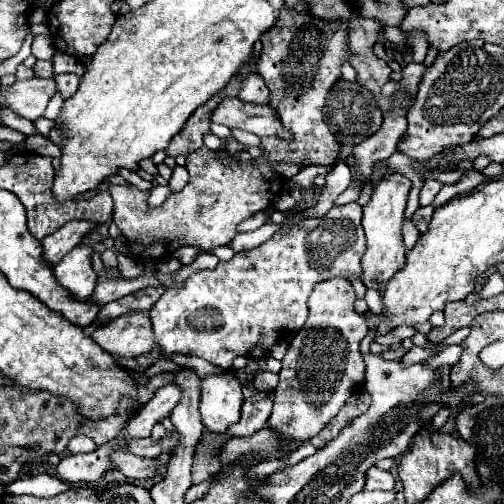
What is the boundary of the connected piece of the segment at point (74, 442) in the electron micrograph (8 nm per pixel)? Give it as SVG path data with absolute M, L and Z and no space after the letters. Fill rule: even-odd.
M83 436L71 438L71 442L69 442L67 448L69 448L71 454L81 454L81 452L93 452L93 450L97 450L97 446L93 446L93 442L89 438L83 438Z

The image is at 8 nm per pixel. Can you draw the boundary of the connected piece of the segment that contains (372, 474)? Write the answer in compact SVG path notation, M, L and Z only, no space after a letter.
M371 468L367 472L367 480L365 480L365 490L393 490L393 476L387 470L379 470L379 468Z

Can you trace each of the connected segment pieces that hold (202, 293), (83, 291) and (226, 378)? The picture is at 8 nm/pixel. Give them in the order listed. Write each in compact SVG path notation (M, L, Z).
M351 202L351 204L345 204L345 206L333 206L325 216L321 218L307 218L307 220L301 220L297 224L293 224L291 228L283 228L279 230L271 240L263 242L261 246L257 248L251 248L251 250L243 250L239 254L235 254L231 260L227 262L219 262L217 268L213 270L201 270L201 272L195 272L193 276L187 278L187 282L183 284L183 288L173 288L169 286L165 290L165 294L157 300L157 304L151 308L151 320L153 320L153 334L155 334L155 342L159 342L161 346L161 354L167 358L171 354L195 354L207 362L211 362L213 366L221 368L221 370L233 370L233 360L237 356L247 356L247 358L253 358L253 360L261 360L269 354L271 346L277 344L283 334L291 332L291 330L299 330L305 320L307 320L307 298L313 290L313 286L321 280L327 280L331 276L343 276L343 278L351 278L351 276L361 276L361 256L363 256L363 250L365 250L365 234L363 234L363 226L361 226L361 206L357 202Z
M79 244L53 268L57 282L77 300L87 300L95 290L97 274L91 266L91 256L93 248L89 244Z
M207 374L201 384L201 418L209 432L225 432L231 424L239 422L243 404L241 382L233 374Z

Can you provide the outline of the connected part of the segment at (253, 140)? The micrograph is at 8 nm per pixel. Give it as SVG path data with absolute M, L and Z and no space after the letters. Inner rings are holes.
M231 130L235 140L245 144L245 146L259 146L259 136L253 136L251 132L243 132L243 130Z

